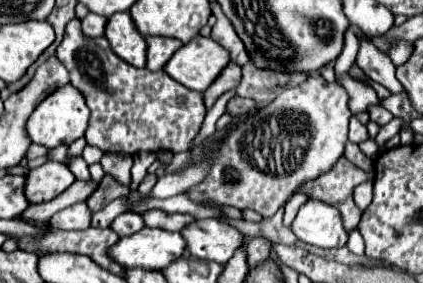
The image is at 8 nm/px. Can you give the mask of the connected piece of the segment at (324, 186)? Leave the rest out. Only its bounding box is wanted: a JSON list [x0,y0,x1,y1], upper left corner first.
[299,157,373,233]

